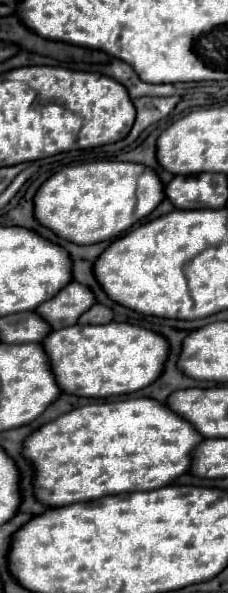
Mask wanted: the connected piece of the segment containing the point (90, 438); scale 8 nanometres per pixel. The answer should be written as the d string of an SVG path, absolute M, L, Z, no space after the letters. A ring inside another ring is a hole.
M124 399L124 401L108 401L108 403L92 403L92 405L84 405L78 407L66 415L60 415L56 421L42 425L38 431L34 431L26 443L24 443L24 455L34 463L36 469L36 479L34 479L34 493L38 497L38 501L52 505L52 507L64 507L64 505L72 505L72 503L82 503L82 501L94 501L106 495L118 495L118 493L130 493L130 491L152 491L152 489L160 489L170 485L172 481L176 481L178 477L182 477L184 473L190 473L192 469L192 451L204 441L202 433L184 417L180 417L178 413L174 413L166 403L158 403L156 399Z

